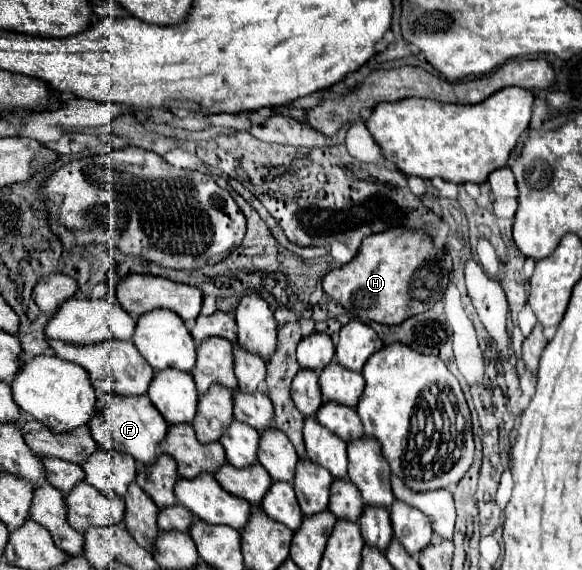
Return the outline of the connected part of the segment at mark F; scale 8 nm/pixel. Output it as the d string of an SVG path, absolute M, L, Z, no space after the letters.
M106 393L96 403L96 413L88 423L92 435L96 431L96 441L104 449L118 449L132 455L136 461L150 465L158 457L158 443L164 439L168 423L160 411L152 405L148 395L116 395Z

